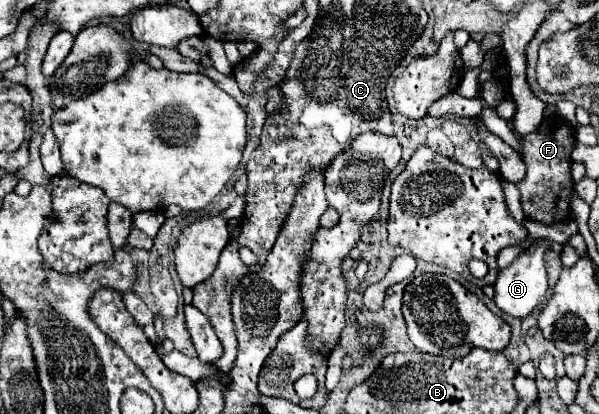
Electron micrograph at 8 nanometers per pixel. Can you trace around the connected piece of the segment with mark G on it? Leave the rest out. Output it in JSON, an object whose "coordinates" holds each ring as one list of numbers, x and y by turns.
{"coordinates":[[538,241,534,243,530,249,522,251,506,269,502,269,498,273,498,279,494,283,494,303,500,311,504,311,506,315,512,317,526,317,530,315,536,307,540,307,546,301,546,291,548,291,548,277,546,277,546,269,544,269,544,253,546,251,562,251,562,245,552,241]]}

